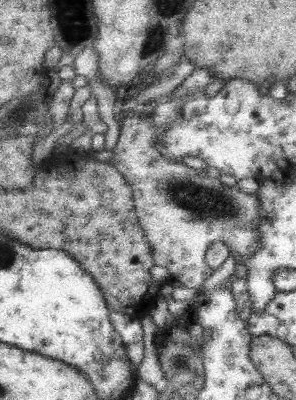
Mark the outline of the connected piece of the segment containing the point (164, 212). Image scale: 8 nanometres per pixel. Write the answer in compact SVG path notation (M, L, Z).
M149 112L143 115L127 116L120 127L120 135L116 146L112 149L112 157L109 161L110 164L116 166L120 173L124 174L124 177L128 177L128 181L133 186L133 193L135 196L135 210L139 214L139 219L142 221L143 228L145 229L146 237L152 244L153 253L155 254L155 265L161 265L166 267L170 273L170 277L165 281L170 283L173 287L184 286L200 291L202 285L206 283L206 279L214 273L214 270L208 266L207 253L212 247L214 242L220 240L224 241L226 245L230 246L230 253L234 257L235 253L240 256L247 257L250 254L254 254L256 250L262 246L262 239L260 239L260 224L262 224L262 218L264 218L264 209L262 208L261 202L257 194L244 193L240 191L237 186L228 187L224 181L220 179L212 179L206 175L205 169L188 167L182 161L174 161L166 155L166 152L158 145L152 142L152 139L159 138L161 130L157 127L154 119L150 116Z

